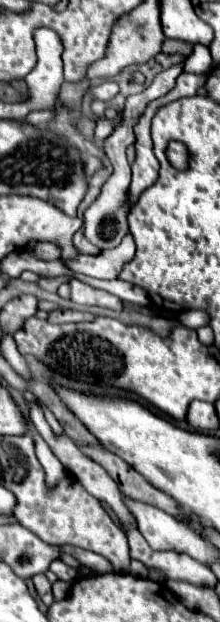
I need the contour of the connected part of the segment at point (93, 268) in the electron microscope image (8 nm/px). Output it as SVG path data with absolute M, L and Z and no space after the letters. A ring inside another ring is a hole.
M130 231L122 239L122 243L114 249L100 251L98 257L90 255L78 255L74 261L66 261L66 265L78 273L96 277L96 279L118 279L120 269L134 257L134 239Z

